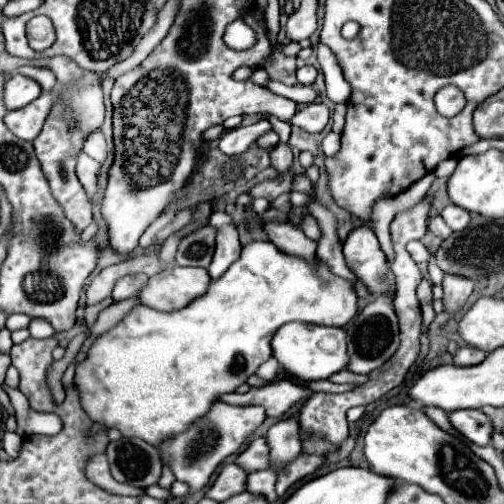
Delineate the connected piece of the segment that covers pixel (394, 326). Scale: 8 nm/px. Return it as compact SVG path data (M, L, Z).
M393 293L377 297L373 303L369 303L365 309L361 309L355 319L345 327L347 331L347 351L349 351L349 363L345 365L347 371L369 375L377 367L383 367L389 357L399 347L399 319L393 309Z

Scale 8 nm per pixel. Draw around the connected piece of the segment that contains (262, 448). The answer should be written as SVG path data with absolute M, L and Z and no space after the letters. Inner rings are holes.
M257 437L249 443L249 447L237 457L237 465L241 465L245 471L257 471L257 469L269 469L273 467L269 463L269 445L263 437Z

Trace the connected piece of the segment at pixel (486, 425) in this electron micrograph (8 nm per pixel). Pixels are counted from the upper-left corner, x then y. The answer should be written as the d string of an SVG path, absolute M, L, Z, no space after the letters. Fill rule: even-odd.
M461 409L461 411L451 411L449 413L451 425L471 443L475 445L487 445L491 441L491 421L485 419L483 411L479 409Z

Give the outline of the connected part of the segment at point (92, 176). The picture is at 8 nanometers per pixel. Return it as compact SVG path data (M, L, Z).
M83 151L79 153L77 159L77 177L81 181L81 185L85 187L89 197L95 197L97 187L99 187L99 173L101 173L101 163L91 159L89 155L85 155Z

